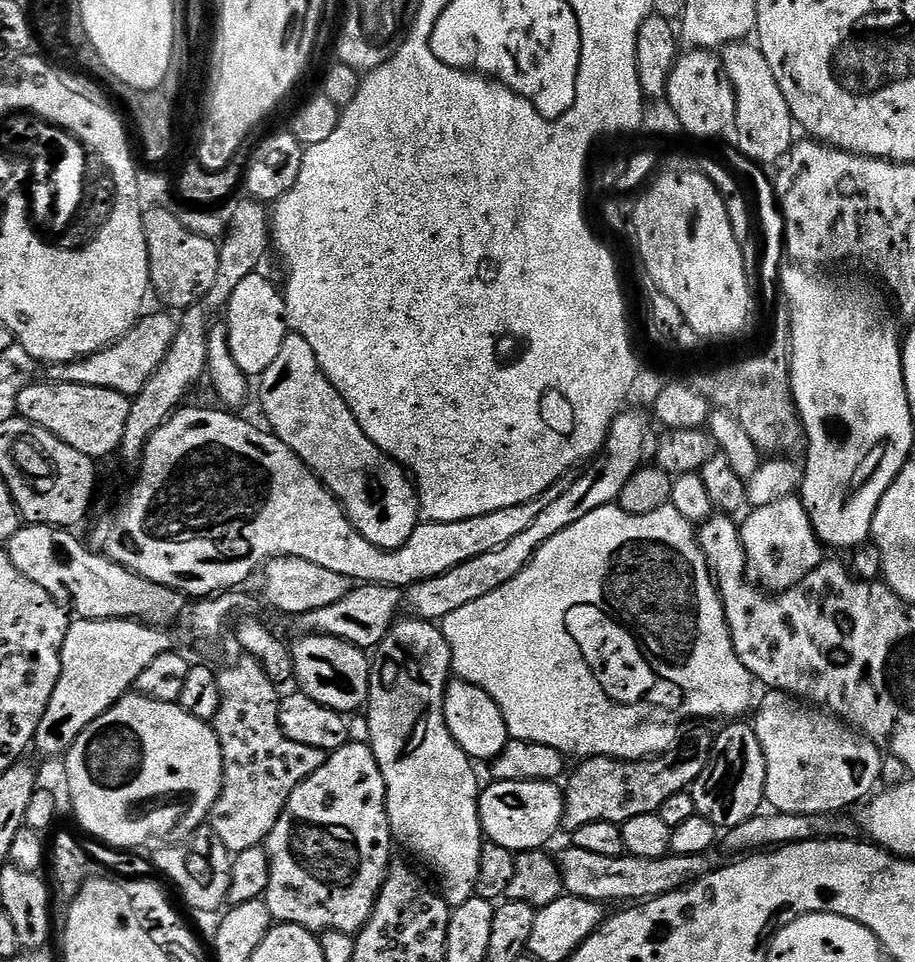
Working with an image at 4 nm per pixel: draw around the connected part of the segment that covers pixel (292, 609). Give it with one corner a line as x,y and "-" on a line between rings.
279,556
267,560
255,577
256,592
264,599
268,608
276,612
286,612
290,618
306,614
310,610
322,610
322,606
334,606
341,598
346,598
350,591
350,581
342,574
334,574
334,570
326,570
314,562
306,562
306,558

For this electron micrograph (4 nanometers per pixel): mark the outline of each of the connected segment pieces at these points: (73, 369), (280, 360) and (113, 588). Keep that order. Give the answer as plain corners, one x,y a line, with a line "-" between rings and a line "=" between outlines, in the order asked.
149,311
141,315
136,327
131,328
121,340
90,354
85,360
76,360
73,364
51,365
47,369
47,379
57,384
102,386
123,396
135,398
144,389
146,382
150,382
158,366
162,366
162,358
166,358
170,342
174,342
177,321
171,320
168,317
171,315
167,311
159,311
152,313
=
290,334
282,342
282,351
274,363
259,377
260,384
260,408
268,419
267,427
276,433
311,472
324,483
336,496
336,501
344,507
344,513
350,518
350,522
360,533
374,546
379,548
401,548
414,534
416,525
421,519
420,501
416,491
416,485
406,475
405,469
401,468
392,457
388,456
366,438
366,430
358,426
350,406
334,390
330,378
318,366
318,358
314,358
314,350
310,350
310,342
306,338
=
25,523
8,540
6,551
23,576
42,586
55,600
66,602
81,620
141,620
143,624
168,626
179,614
172,589
144,580
99,551
91,552
76,534
53,524

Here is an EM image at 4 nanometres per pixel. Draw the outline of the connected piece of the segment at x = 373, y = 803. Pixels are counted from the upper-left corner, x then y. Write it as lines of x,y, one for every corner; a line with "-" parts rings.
349,742
331,753
324,765
290,794
278,822
274,822
274,830
266,838
266,847
270,858
270,882
262,899
273,921
297,924
317,934
355,934
363,930
394,860
386,786
371,747
364,742

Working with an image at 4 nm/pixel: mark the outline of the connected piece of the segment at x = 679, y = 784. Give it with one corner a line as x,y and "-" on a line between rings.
704,728
692,732
692,741
681,752
669,750
646,760
615,760
609,756
590,756
579,761
580,764
567,777
568,785
563,785
565,833
571,834
590,822
610,822
625,824
638,814
659,813
666,798
691,789
695,780
702,774
712,751
713,733

